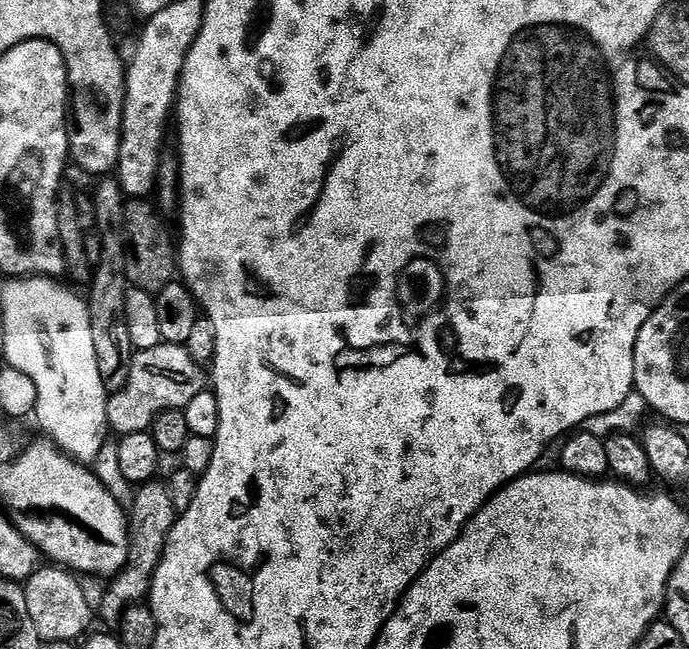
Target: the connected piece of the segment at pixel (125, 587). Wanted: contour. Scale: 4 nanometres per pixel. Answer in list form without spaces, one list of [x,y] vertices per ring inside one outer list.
[[[153,482],[142,484],[135,489],[130,504],[130,543],[128,546],[128,560],[123,570],[111,577],[108,593],[98,604],[98,616],[112,626],[119,625],[120,620],[130,610],[130,606],[143,604],[149,599],[152,590],[152,579],[158,570],[160,560],[164,557],[164,548],[168,545],[168,536],[176,525],[178,513],[176,503],[172,497],[172,489],[167,483]]]

